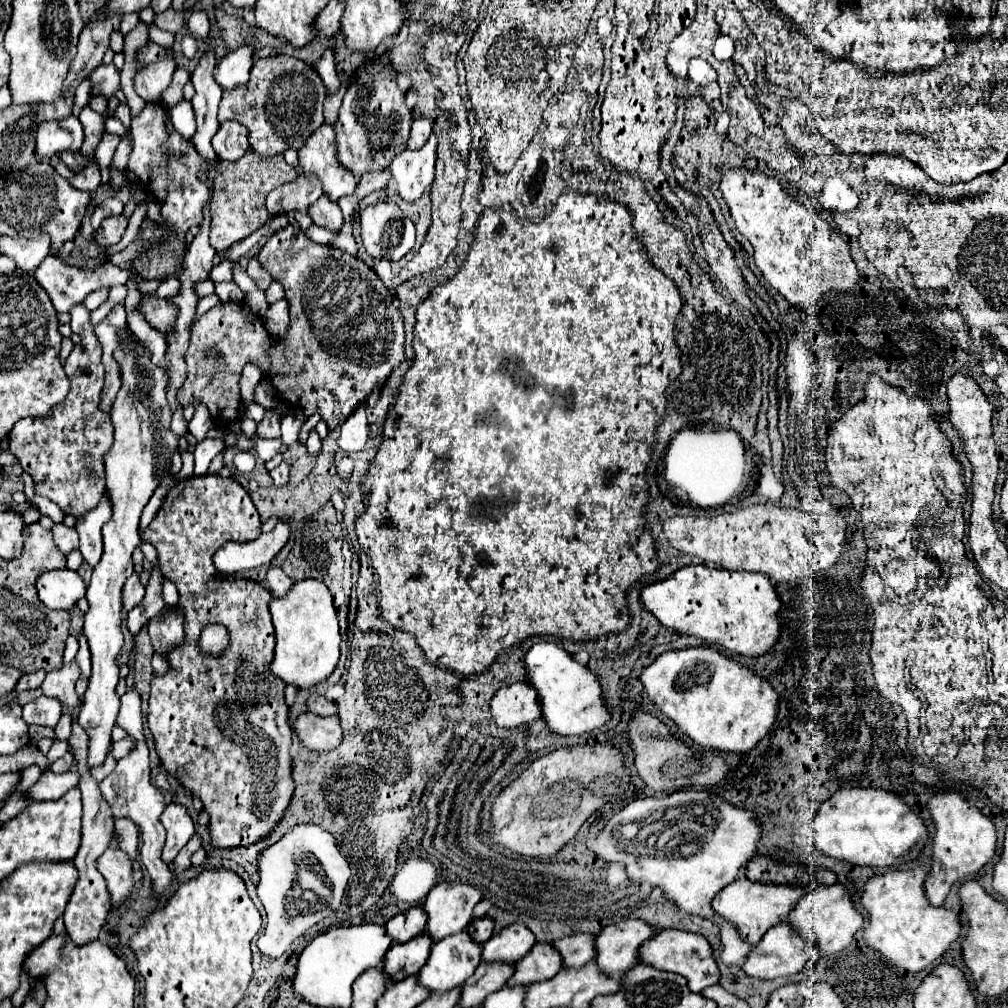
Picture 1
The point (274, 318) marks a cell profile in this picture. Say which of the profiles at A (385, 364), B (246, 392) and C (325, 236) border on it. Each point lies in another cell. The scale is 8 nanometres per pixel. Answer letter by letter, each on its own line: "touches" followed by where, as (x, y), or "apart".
A: touches (289, 323)
B: apart
C: apart

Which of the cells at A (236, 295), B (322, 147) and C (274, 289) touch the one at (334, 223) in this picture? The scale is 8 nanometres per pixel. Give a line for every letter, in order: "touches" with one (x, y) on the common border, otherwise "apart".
A: apart
B: touches (329, 197)
C: apart

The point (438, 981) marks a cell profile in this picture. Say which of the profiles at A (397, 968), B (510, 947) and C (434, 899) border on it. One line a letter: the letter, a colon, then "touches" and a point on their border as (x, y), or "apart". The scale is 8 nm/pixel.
A: touches (425, 960)
B: touches (481, 952)
C: touches (449, 935)

